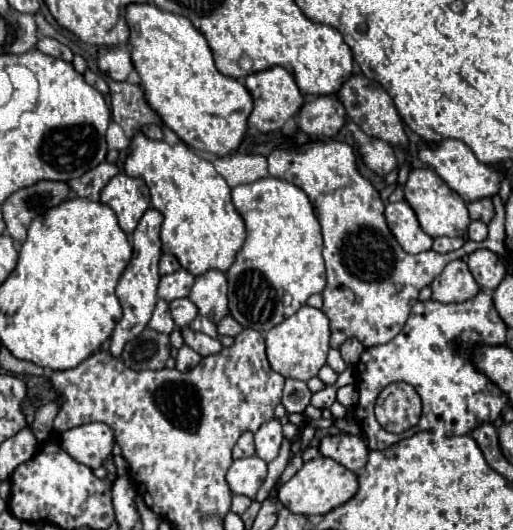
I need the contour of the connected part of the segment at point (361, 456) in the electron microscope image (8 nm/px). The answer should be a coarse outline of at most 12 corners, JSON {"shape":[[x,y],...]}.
{"shape":[[342,433],[326,437],[320,453],[350,471],[368,461],[368,447],[360,437]]}

